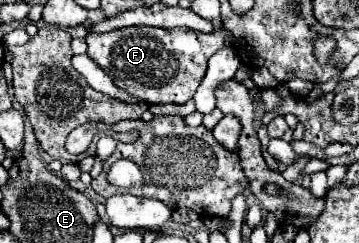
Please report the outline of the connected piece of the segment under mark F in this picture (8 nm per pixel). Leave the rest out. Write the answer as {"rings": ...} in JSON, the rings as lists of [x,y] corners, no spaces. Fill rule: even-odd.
{"rings":[[[124,27],[110,33],[88,33],[88,57],[98,63],[116,87],[146,103],[186,103],[206,75],[206,61],[222,47],[232,45],[224,29],[208,35],[188,29]]]}

